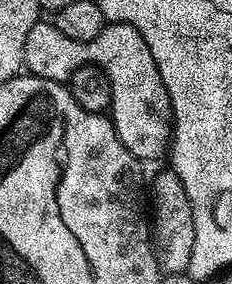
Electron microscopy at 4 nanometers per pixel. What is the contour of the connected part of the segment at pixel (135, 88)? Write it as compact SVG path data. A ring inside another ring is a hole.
M45 19L38 20L31 31L27 31L24 68L32 76L65 83L80 65L86 63L98 65L109 77L113 96L111 120L123 147L127 147L138 162L157 161L160 157L162 160L171 140L173 108L167 87L163 87L159 67L155 67L151 47L147 47L143 35L139 35L134 25L106 24L95 40L86 42L67 39L63 31Z

